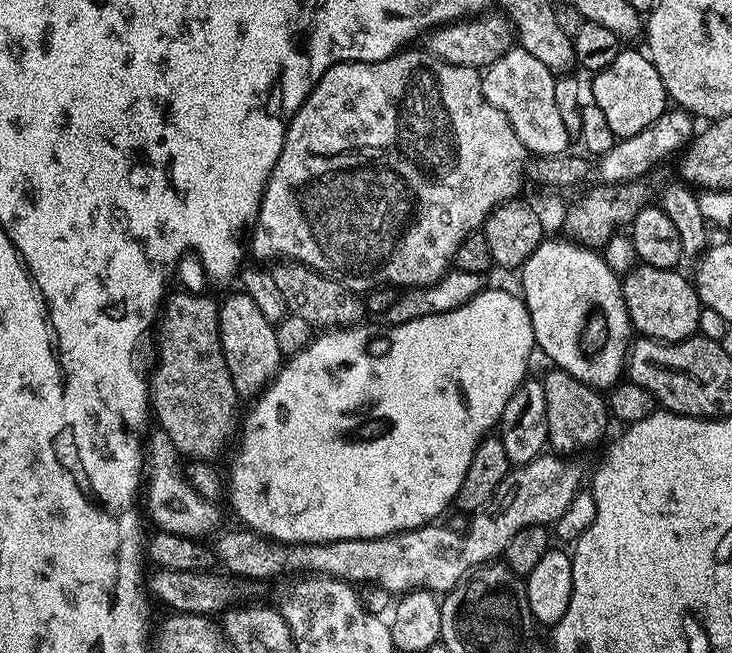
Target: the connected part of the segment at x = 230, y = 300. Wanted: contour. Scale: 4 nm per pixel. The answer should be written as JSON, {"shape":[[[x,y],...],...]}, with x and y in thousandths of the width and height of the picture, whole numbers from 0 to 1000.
{"shape":[[[324,444],[318,453],[311,453],[299,467],[301,479],[301,522],[303,524],[303,542],[309,548],[309,567],[314,567],[317,583],[320,585],[320,597],[328,608],[343,609],[354,608],[355,602],[366,593],[377,579],[378,570],[385,562],[385,547],[380,536],[380,518],[377,516],[377,498],[363,493],[363,487],[358,482],[358,475],[352,475],[347,456],[342,456],[337,447]]]}

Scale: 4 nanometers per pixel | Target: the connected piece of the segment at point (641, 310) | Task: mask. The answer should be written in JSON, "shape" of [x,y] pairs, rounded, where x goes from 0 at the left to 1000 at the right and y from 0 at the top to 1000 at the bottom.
{"shape":[[[870,403],[850,424],[847,438],[852,467],[865,504],[876,516],[908,527],[925,527],[952,513],[959,467],[951,436],[923,410],[895,410],[887,404]]]}

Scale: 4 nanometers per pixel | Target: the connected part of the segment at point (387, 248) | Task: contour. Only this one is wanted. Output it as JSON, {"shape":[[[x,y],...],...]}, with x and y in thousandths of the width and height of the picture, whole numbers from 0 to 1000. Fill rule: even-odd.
{"shape":[[[548,77],[541,84],[527,89],[526,92],[512,92],[501,98],[493,92],[473,92],[469,98],[458,98],[451,101],[440,113],[440,119],[429,132],[429,138],[422,147],[415,152],[415,159],[402,176],[399,182],[392,185],[393,202],[388,208],[388,228],[385,236],[380,236],[380,248],[374,254],[374,260],[366,274],[366,283],[361,288],[361,302],[355,311],[355,325],[350,329],[347,348],[344,355],[344,380],[342,374],[342,386],[351,392],[351,400],[366,401],[361,398],[376,400],[378,395],[387,395],[393,401],[403,401],[415,404],[421,410],[428,410],[430,417],[439,417],[441,423],[451,423],[467,438],[473,438],[480,447],[488,450],[501,449],[504,444],[518,441],[520,438],[540,438],[546,444],[556,444],[560,441],[575,441],[583,435],[598,432],[607,421],[619,409],[623,397],[623,384],[626,377],[631,377],[631,371],[643,358],[643,355],[657,354],[661,348],[661,335],[667,332],[675,320],[683,312],[690,312],[693,306],[706,305],[712,299],[710,294],[716,288],[716,250],[724,243],[724,234],[716,225],[716,219],[705,210],[702,193],[691,181],[691,175],[686,175],[686,168],[680,168],[680,162],[672,162],[667,153],[661,150],[657,139],[658,116],[654,109],[642,101],[623,101],[608,92],[600,92],[598,87],[590,84],[583,77],[575,80],[557,80],[563,77]]]}

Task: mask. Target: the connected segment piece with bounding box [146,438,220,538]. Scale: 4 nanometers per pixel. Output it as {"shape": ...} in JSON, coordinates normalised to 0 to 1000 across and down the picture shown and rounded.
{"shape":[[[220,672],[220,680],[205,686],[205,730],[199,738],[199,766],[202,784],[220,815],[264,824],[284,824],[284,819],[301,802],[301,784],[294,770],[277,766],[257,737],[253,718],[246,717],[247,700],[240,691],[238,677]]]}

